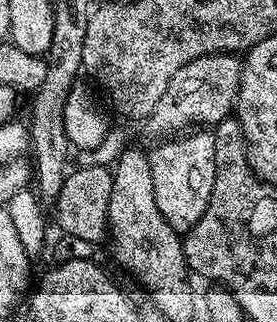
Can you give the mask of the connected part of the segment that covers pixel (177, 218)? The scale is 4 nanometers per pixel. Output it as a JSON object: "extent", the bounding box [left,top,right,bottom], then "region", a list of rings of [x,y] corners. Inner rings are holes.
{"extent":[150,130,215,234],"region":[[[191,130],[186,134],[176,135],[174,138],[164,139],[155,149],[150,149],[151,169],[153,170],[153,198],[157,202],[157,210],[165,217],[165,222],[173,226],[173,230],[180,234],[191,231],[197,222],[201,222],[201,214],[209,206],[209,198],[213,194],[215,185],[215,138],[207,130]]]}

